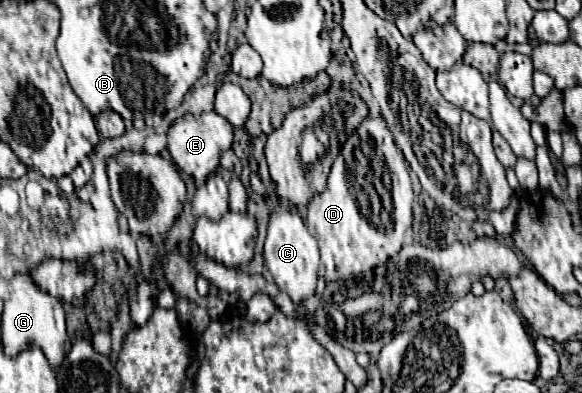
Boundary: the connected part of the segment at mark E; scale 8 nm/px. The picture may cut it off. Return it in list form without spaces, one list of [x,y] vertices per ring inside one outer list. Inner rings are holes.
[[[202,112],[198,116],[184,114],[182,118],[174,120],[168,128],[168,152],[178,166],[180,172],[192,176],[194,180],[204,180],[212,174],[220,162],[220,154],[232,146],[232,126],[216,112]]]

